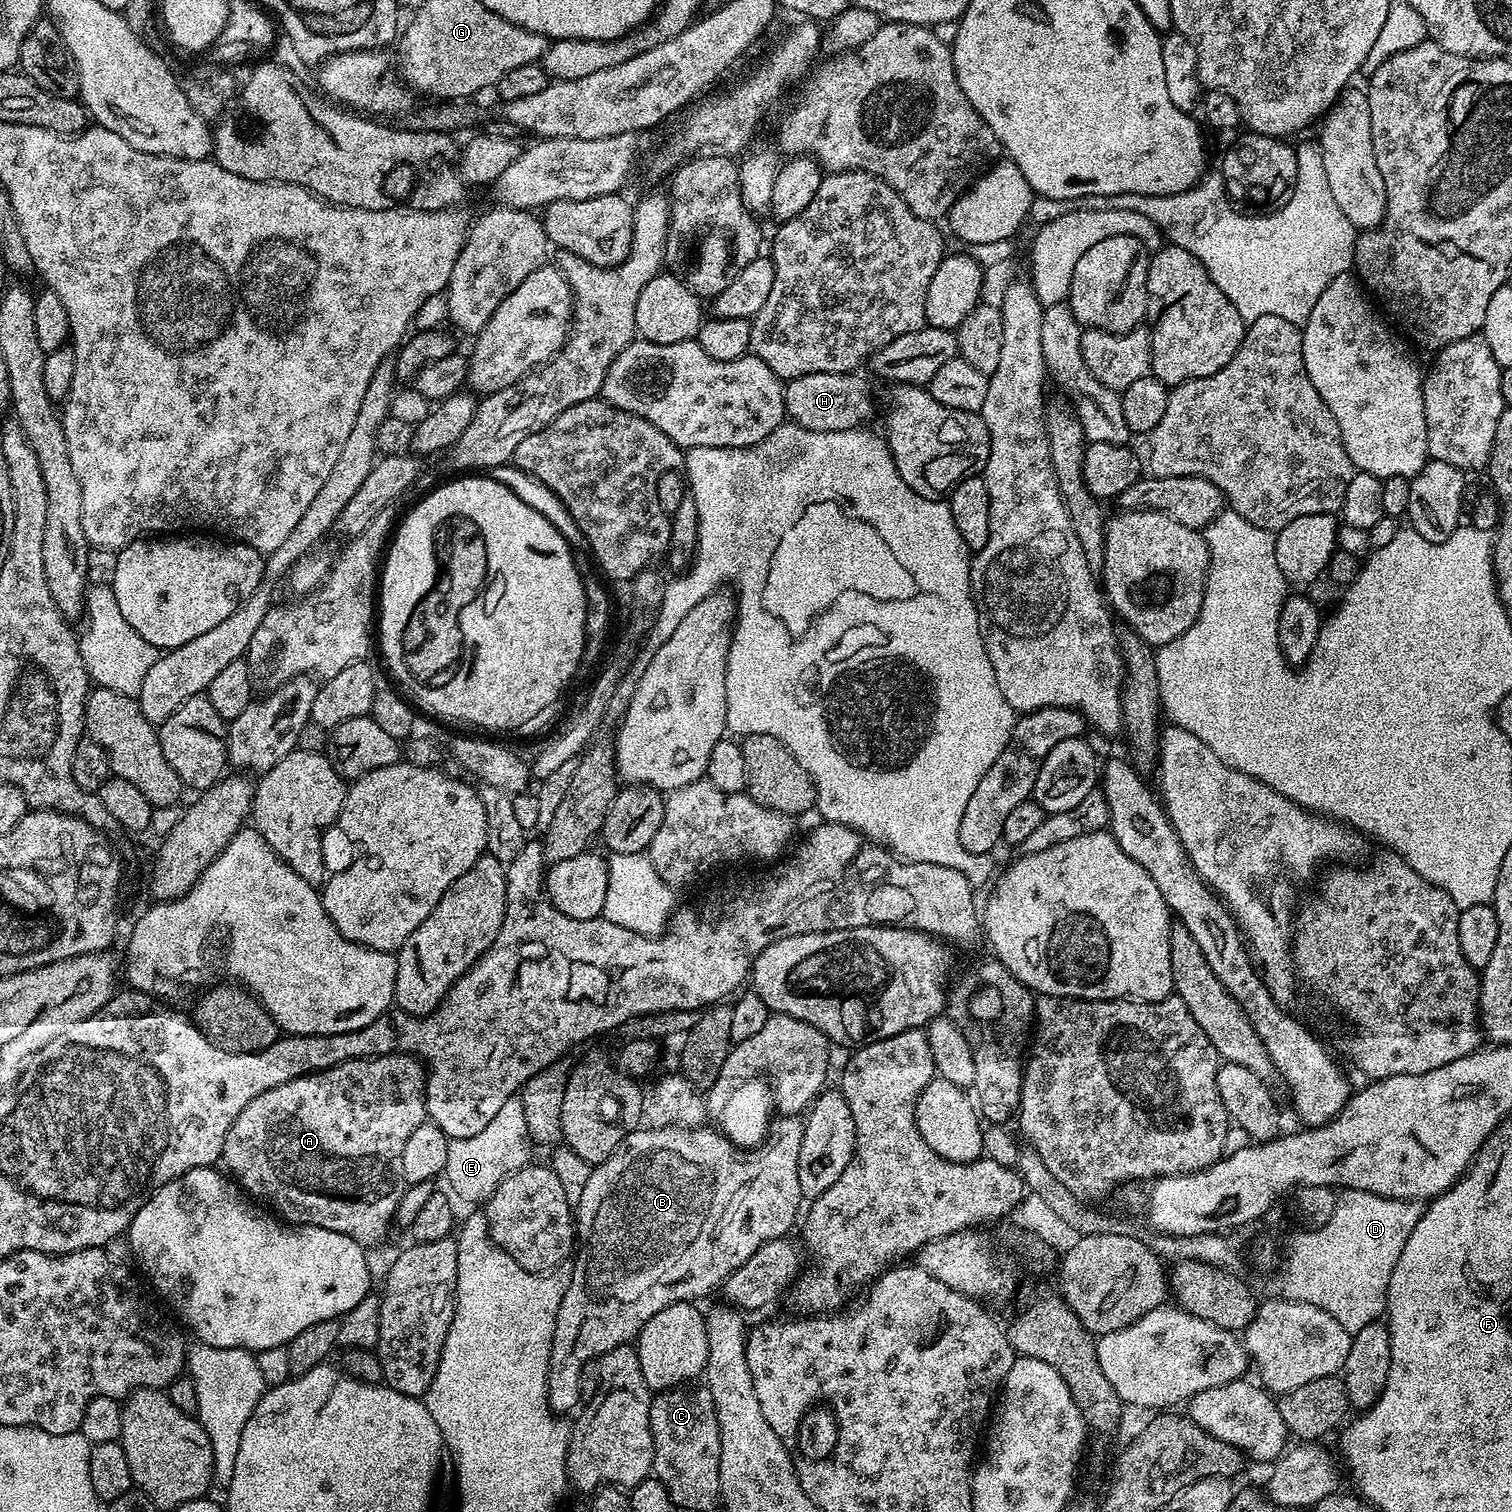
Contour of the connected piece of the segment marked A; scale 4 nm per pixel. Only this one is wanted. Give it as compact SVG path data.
M391 1052L385 1056L366 1056L358 1060L344 1060L332 1068L321 1072L311 1072L309 1076L295 1076L292 1080L282 1082L282 1086L274 1086L274 1090L266 1090L266 1094L258 1094L258 1098L254 1098L254 1102L250 1102L246 1110L238 1114L238 1118L234 1118L234 1126L230 1126L226 1134L223 1163L228 1163L227 1171L231 1179L249 1197L257 1201L265 1200L265 1202L260 1202L267 1205L273 1213L283 1217L285 1221L294 1224L313 1224L319 1228L334 1230L338 1234L346 1234L354 1238L354 1242L365 1246L376 1244L387 1234L388 1224L390 1228L393 1223L398 1210L398 1202L406 1187L402 1174L402 1150L406 1146L406 1138L410 1138L410 1134L414 1134L414 1130L418 1130L418 1126L426 1122L428 1107L424 1101L425 1079L425 1065L417 1057L406 1052Z

